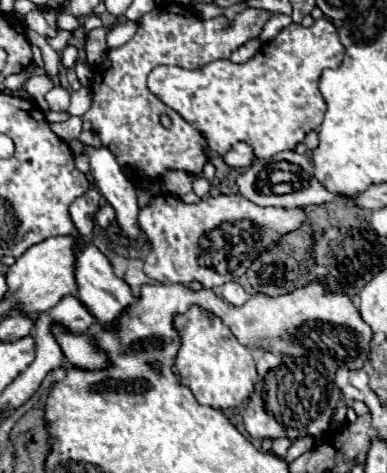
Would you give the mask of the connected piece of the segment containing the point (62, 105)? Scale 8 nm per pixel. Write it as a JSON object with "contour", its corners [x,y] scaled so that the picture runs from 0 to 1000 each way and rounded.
{"contour":[[[140,184],[134,192],[119,197],[119,218],[129,235],[171,235],[181,222],[181,197],[165,184]]]}

